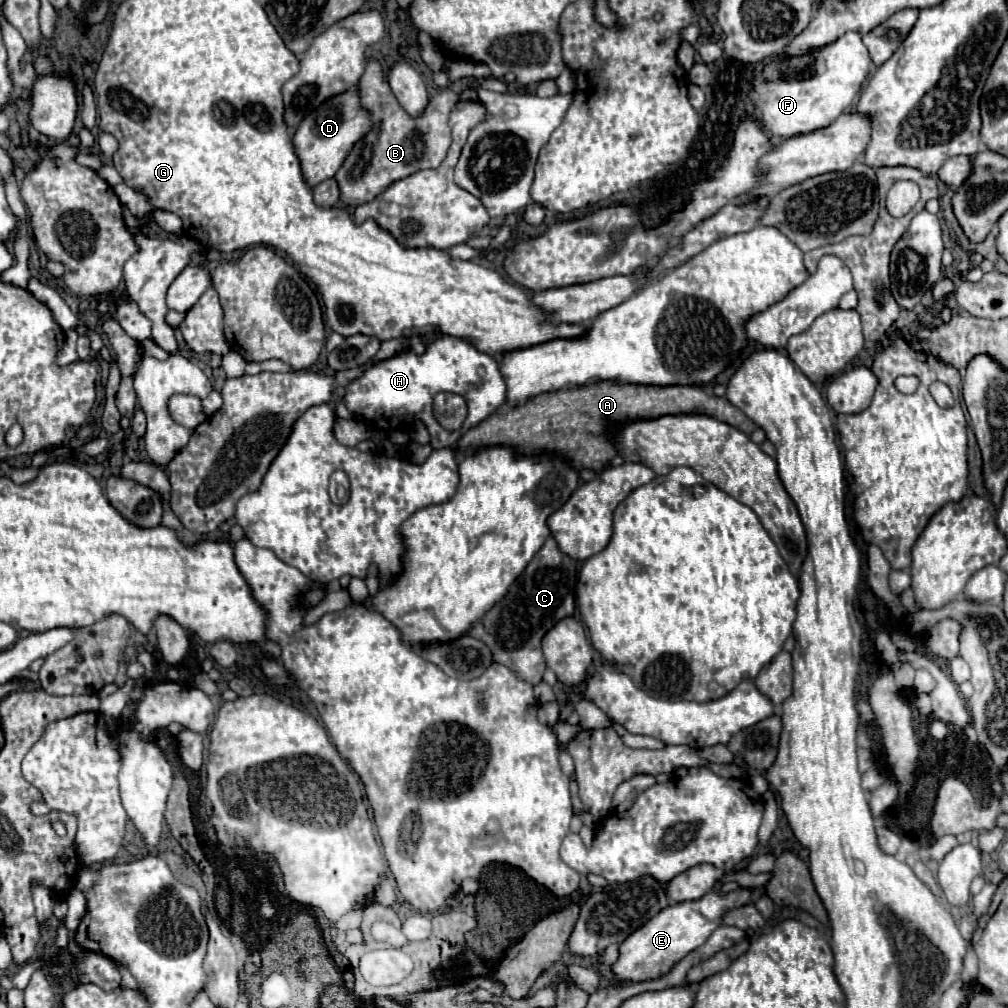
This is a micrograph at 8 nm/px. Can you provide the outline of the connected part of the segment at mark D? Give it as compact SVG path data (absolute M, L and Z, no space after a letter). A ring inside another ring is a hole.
M357 88L347 90L339 96L333 96L331 100L321 104L315 112L311 112L301 122L301 126L297 128L297 132L293 136L295 154L299 156L299 162L303 168L303 178L307 180L307 186L315 188L323 180L333 178L335 172L339 170L339 166L343 164L343 160L347 158L349 150L353 148L353 144L357 140L361 140L371 126L373 126L373 122L371 122L369 112L359 106Z

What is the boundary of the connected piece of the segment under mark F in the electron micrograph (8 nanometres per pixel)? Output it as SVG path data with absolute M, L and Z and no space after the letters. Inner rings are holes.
M847 32L837 42L829 44L825 48L819 48L811 54L805 54L805 56L797 56L797 58L789 58L789 60L775 58L751 82L753 90L759 90L759 98L753 102L755 110L761 116L761 120L765 122L765 128L769 132L773 132L773 136L791 138L791 136L799 136L799 134L807 134L807 132L825 128L843 110L847 110L849 106L855 104L855 98L859 96L863 82L869 78L869 64L871 64L869 52L857 32Z

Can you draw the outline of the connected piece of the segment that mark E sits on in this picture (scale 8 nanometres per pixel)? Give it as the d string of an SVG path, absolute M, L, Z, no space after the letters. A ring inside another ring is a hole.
M738 888L729 892L727 896L719 896L717 892L709 892L699 900L693 902L679 902L673 906L667 906L659 916L653 916L643 924L643 928L631 932L623 944L619 944L619 958L611 966L613 976L619 982L645 982L645 980L657 980L683 960L691 950L699 948L711 932L721 926L721 916L729 908L744 906L749 903L752 889Z

